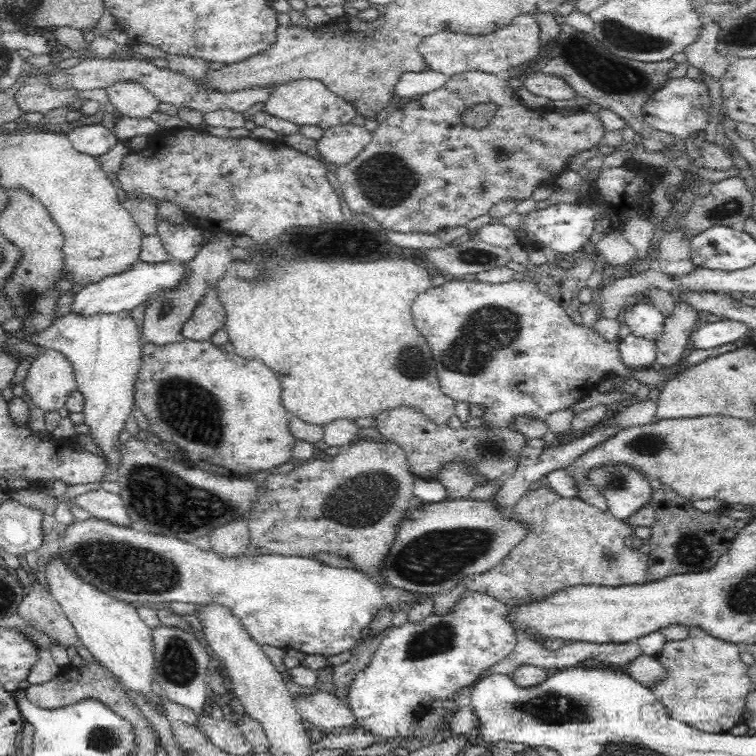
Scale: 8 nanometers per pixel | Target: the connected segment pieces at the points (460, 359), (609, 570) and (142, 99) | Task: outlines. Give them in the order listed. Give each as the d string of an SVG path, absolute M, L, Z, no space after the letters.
M454 278L438 287L420 292L412 304L413 320L428 341L436 366L439 388L454 401L486 405L486 423L509 424L521 415L544 418L550 412L570 409L586 397L600 382L613 372L634 377L640 383L660 388L665 374L657 367L630 372L618 357L616 342L608 341L596 329L574 323L564 308L541 292L535 283L509 280L503 283Z
M543 477L542 486L536 490L528 490L513 507L520 517L532 522L534 528L524 540L513 545L513 548L499 560L494 568L484 572L472 572L462 582L469 590L491 592L492 596L506 601L510 607L525 605L551 599L559 592L572 587L605 586L615 587L624 584L645 582L644 574L649 570L647 557L636 549L624 545L624 538L633 532L633 528L624 521L613 518L609 513L601 512L594 506L584 502L574 502L560 496Z
M119 82L105 90L119 114L149 119L157 111L159 102L140 83Z

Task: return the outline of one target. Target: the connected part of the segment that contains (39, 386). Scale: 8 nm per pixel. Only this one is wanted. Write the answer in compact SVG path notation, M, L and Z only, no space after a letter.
M41 348L23 383L34 405L44 412L65 407L71 392L78 389L74 365L58 348Z

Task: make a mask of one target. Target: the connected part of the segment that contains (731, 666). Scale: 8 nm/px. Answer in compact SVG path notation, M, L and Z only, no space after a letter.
M690 630L684 640L664 642L664 646L652 658L662 667L662 676L656 678L648 688L664 704L672 718L691 725L702 732L723 735L744 720L746 695L754 689L748 677L749 666L741 660L739 645L724 642L708 636L702 631Z

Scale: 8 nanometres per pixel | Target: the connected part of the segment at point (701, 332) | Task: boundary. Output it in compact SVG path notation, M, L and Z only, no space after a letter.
M726 319L717 323L708 323L695 332L692 331L688 338L688 351L710 350L722 344L736 342L739 338L745 338L753 333L745 324Z

